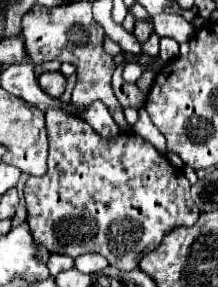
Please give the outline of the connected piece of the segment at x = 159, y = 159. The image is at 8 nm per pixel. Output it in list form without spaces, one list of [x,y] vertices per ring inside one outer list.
[[[50,108],[46,112],[46,128],[48,128],[48,142],[50,142],[50,154],[48,154],[48,172],[44,176],[30,176],[24,188],[24,198],[26,198],[26,206],[28,206],[28,226],[30,232],[34,236],[36,242],[44,244],[52,254],[66,254],[70,258],[78,258],[86,252],[96,252],[102,254],[110,266],[116,266],[118,270],[132,270],[138,266],[138,260],[148,252],[154,250],[164,234],[168,234],[168,230],[174,230],[176,226],[192,226],[196,222],[196,218],[200,216],[200,210],[196,210],[192,198],[190,198],[190,182],[186,180],[186,176],[174,168],[168,158],[164,154],[160,154],[150,142],[146,142],[144,138],[136,136],[134,132],[124,132],[120,134],[120,138],[100,138],[100,134],[96,134],[84,120],[76,118],[74,114],[62,110],[62,108]]]

